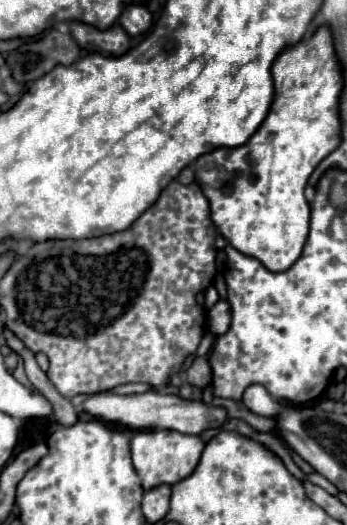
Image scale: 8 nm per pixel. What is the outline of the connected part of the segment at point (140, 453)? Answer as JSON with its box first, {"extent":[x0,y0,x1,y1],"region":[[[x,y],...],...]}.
{"extent":[131,429,205,489],"region":[[[155,429],[155,431],[139,431],[131,439],[131,455],[133,465],[137,469],[139,481],[143,489],[157,487],[161,483],[177,483],[193,473],[193,469],[199,463],[201,451],[205,449],[205,441],[199,435],[183,435],[179,431],[167,431],[167,429]]]}

